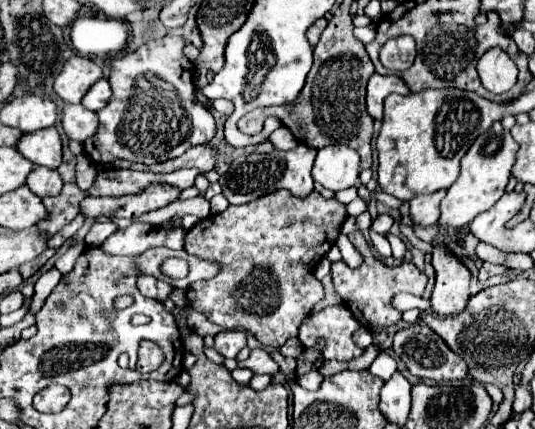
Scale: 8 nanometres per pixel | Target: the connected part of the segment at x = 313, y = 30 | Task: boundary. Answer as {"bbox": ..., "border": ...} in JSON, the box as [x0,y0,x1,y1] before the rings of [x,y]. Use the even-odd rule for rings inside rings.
{"bbox":[306,19,328,45],"border":[[[320,19],[320,21],[316,21],[310,29],[308,29],[308,33],[306,33],[306,37],[308,37],[308,41],[310,41],[310,45],[316,45],[318,43],[318,39],[320,39],[320,33],[324,31],[324,27],[328,25],[328,21],[326,19]]]}

